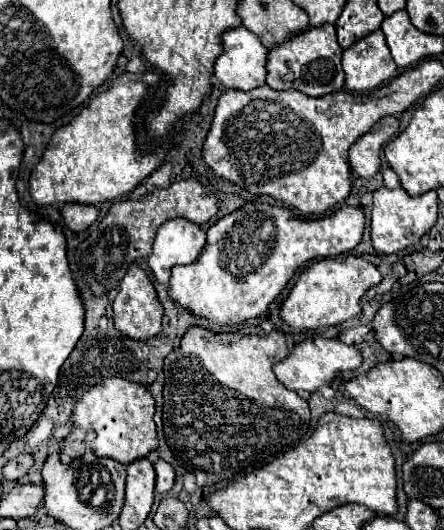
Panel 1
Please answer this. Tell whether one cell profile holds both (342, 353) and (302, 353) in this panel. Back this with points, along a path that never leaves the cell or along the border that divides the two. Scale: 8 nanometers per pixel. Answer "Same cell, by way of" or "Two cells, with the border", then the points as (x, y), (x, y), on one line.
Same cell, by way of (315, 356)

